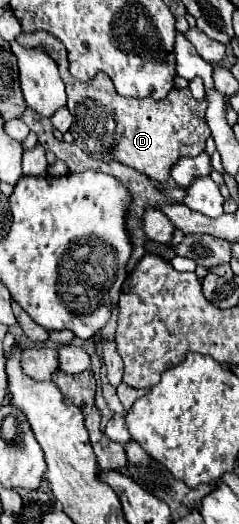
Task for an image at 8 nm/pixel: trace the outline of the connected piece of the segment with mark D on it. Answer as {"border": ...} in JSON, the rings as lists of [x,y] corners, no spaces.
{"border":[[[21,33],[17,43],[23,47],[41,47],[45,49],[59,65],[59,73],[63,83],[67,85],[67,109],[73,115],[71,133],[89,157],[101,161],[119,161],[127,167],[145,173],[149,179],[157,183],[169,181],[169,167],[177,163],[177,159],[187,155],[199,155],[205,149],[205,141],[211,135],[209,125],[205,123],[205,97],[195,101],[189,89],[173,89],[165,99],[121,99],[115,91],[113,81],[107,73],[97,73],[89,81],[79,81],[69,75],[69,61],[63,43],[45,33]]]}

